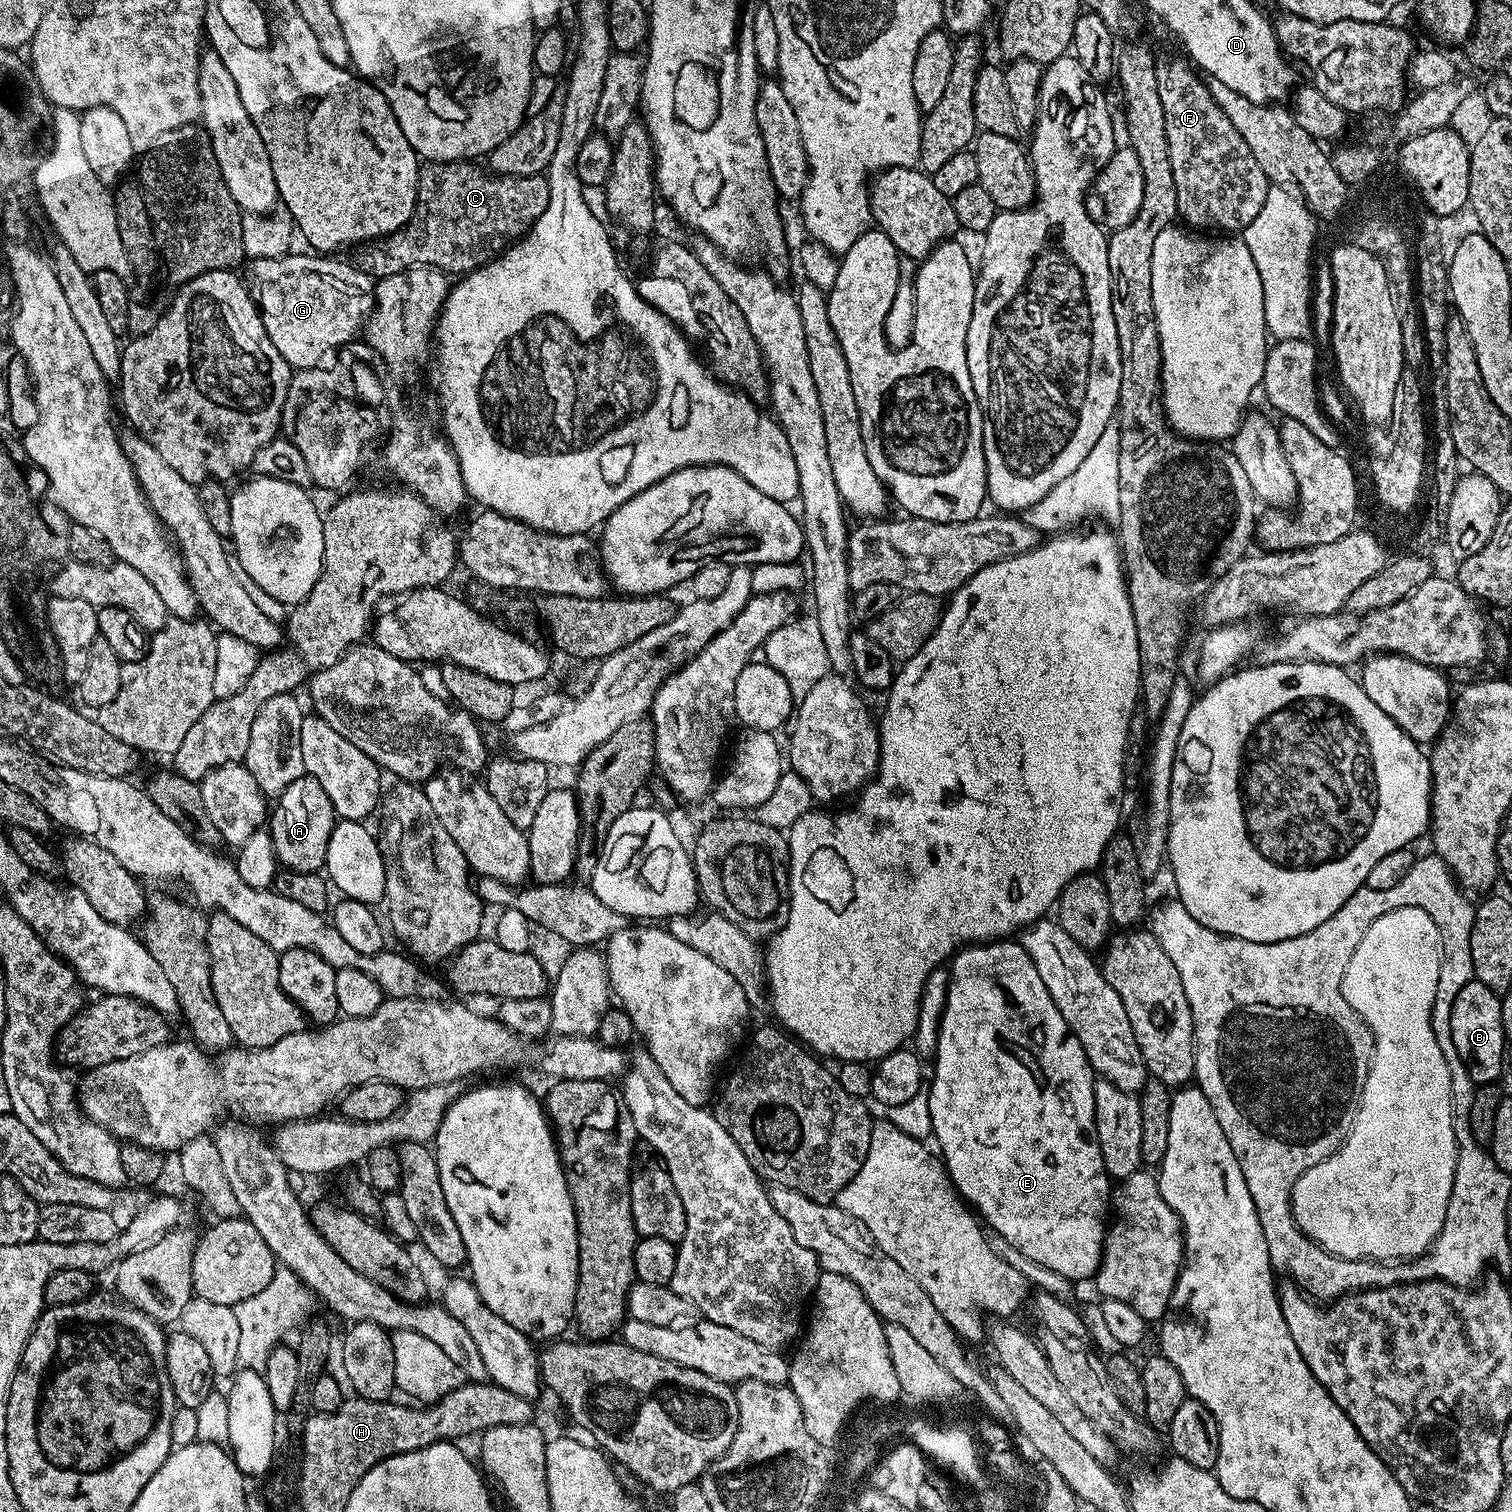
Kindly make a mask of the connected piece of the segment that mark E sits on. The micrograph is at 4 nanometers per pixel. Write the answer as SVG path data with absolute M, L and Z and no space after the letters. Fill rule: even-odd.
M1019 942L973 944L961 948L952 957L948 972L946 1006L940 1019L940 1028L936 1031L934 1063L936 1065L932 1068L929 1090L932 1136L940 1147L938 1152L948 1173L948 1179L952 1181L952 1187L979 1213L983 1223L989 1229L993 1228L991 1231L995 1235L1006 1238L1006 1242L1022 1250L1026 1258L1034 1258L1038 1266L1046 1266L1046 1270L1054 1270L1054 1274L1062 1274L1071 1282L1084 1280L1087 1276L1088 1279L1095 1277L1096 1271L1100 1269L1100 1259L1104 1253L1106 1217L1110 1212L1110 1177L1102 1162L1102 1150L1098 1146L1094 1114L1094 1090L1097 1077L1086 1058L1086 1050L1082 1050L1078 1038L1068 1030L1066 1018L1058 1014L1058 1006L1054 1006L1054 998L1050 998L1050 990L1046 990L1046 982L1042 982L1042 977L1038 974L1038 966L1034 966L1030 954L1026 954L1026 950Z

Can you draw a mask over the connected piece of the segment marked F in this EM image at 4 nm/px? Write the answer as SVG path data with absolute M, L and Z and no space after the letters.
M1161 59L1156 65L1156 73L1158 95L1162 97L1162 110L1166 114L1166 142L1170 150L1170 166L1174 169L1179 219L1196 230L1221 228L1224 234L1239 233L1250 226L1254 218L1258 218L1258 210L1262 210L1262 202L1266 202L1270 187L1266 174L1262 174L1262 166L1258 166L1258 158L1250 154L1242 134L1238 134L1238 130L1230 124L1230 118L1226 118L1214 102L1211 87L1200 81L1201 73L1187 59Z

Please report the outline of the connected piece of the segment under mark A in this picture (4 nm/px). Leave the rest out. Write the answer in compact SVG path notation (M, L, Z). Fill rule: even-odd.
M307 774L290 782L270 812L270 831L279 867L295 872L320 872L327 862L327 847L337 821L334 806L326 790L322 790L322 782Z

